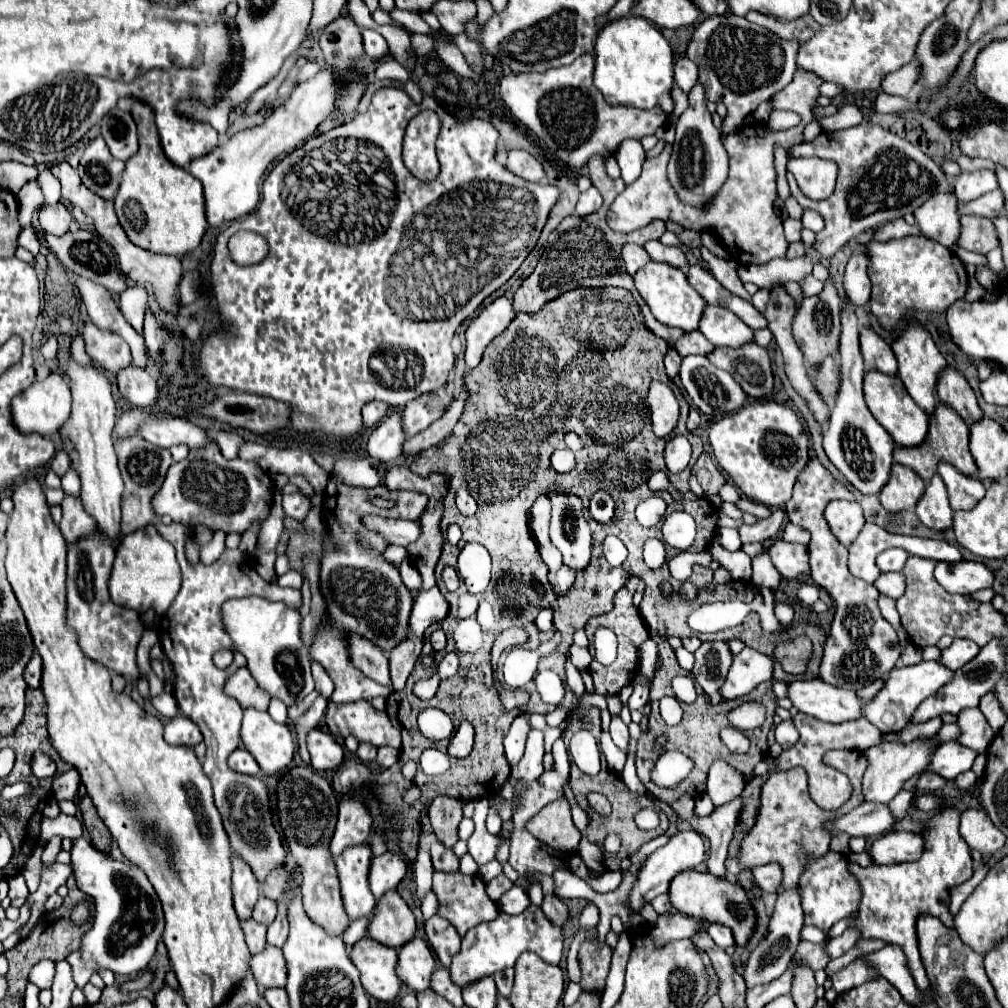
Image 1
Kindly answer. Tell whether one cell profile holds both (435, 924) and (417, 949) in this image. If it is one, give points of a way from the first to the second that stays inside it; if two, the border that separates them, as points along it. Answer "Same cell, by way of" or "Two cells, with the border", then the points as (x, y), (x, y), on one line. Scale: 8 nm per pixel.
Two cells, with the border (423, 935), (425, 936), (425, 940), (427, 941), (428, 945), (430, 945), (430, 947), (432, 948), (434, 955), (436, 955), (438, 964)

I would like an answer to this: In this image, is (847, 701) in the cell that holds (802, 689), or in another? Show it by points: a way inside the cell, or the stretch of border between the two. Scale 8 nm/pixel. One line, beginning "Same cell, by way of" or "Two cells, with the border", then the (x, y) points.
Same cell, by way of (845, 698)

